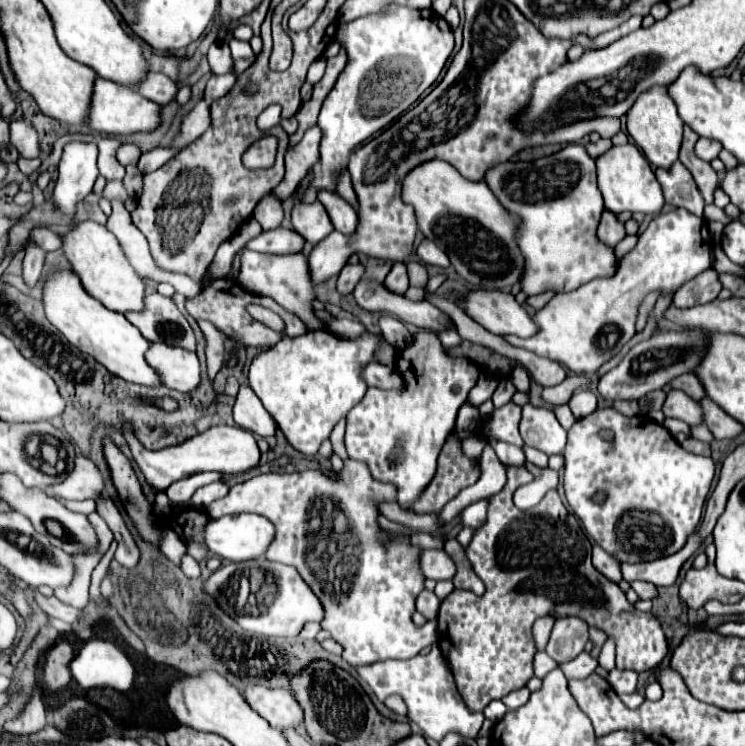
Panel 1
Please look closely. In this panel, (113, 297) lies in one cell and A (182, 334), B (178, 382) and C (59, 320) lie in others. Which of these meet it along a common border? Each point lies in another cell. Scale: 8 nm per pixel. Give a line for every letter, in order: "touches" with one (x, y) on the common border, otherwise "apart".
A: touches (139, 309)
B: apart
C: touches (92, 295)

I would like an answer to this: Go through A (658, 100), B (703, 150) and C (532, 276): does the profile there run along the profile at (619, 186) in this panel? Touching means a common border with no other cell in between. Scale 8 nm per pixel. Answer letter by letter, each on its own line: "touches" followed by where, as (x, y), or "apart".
A: touches (642, 153)
B: apart
C: touches (596, 179)

